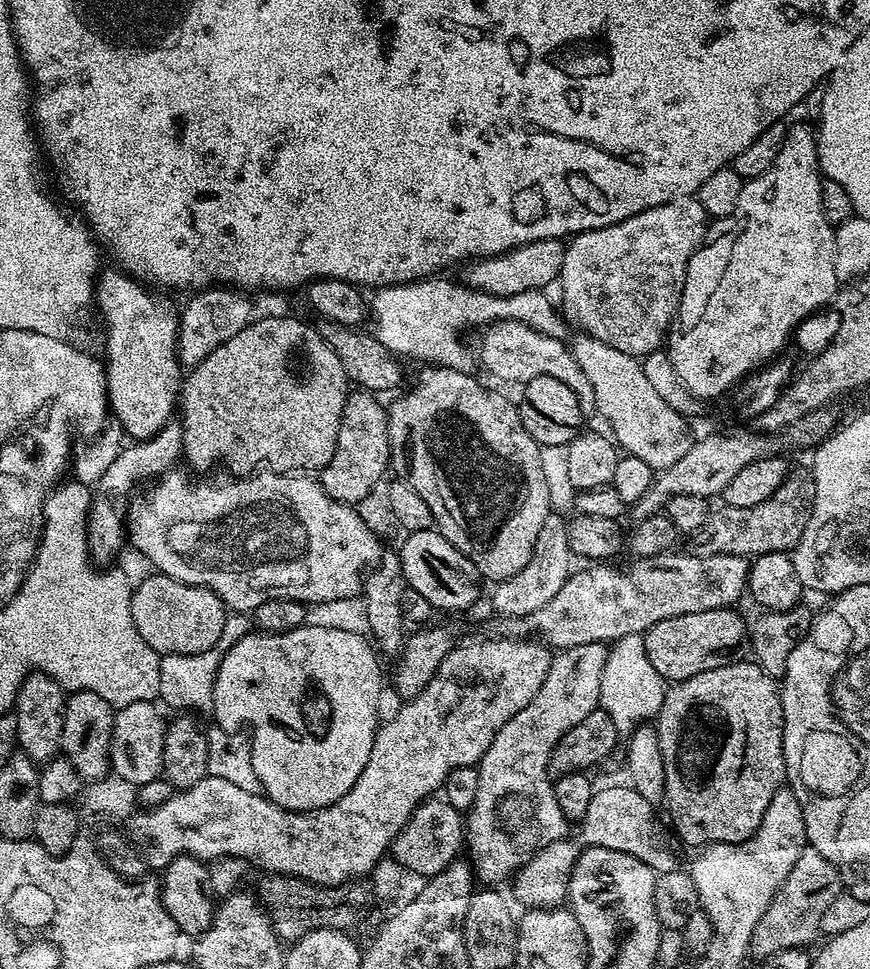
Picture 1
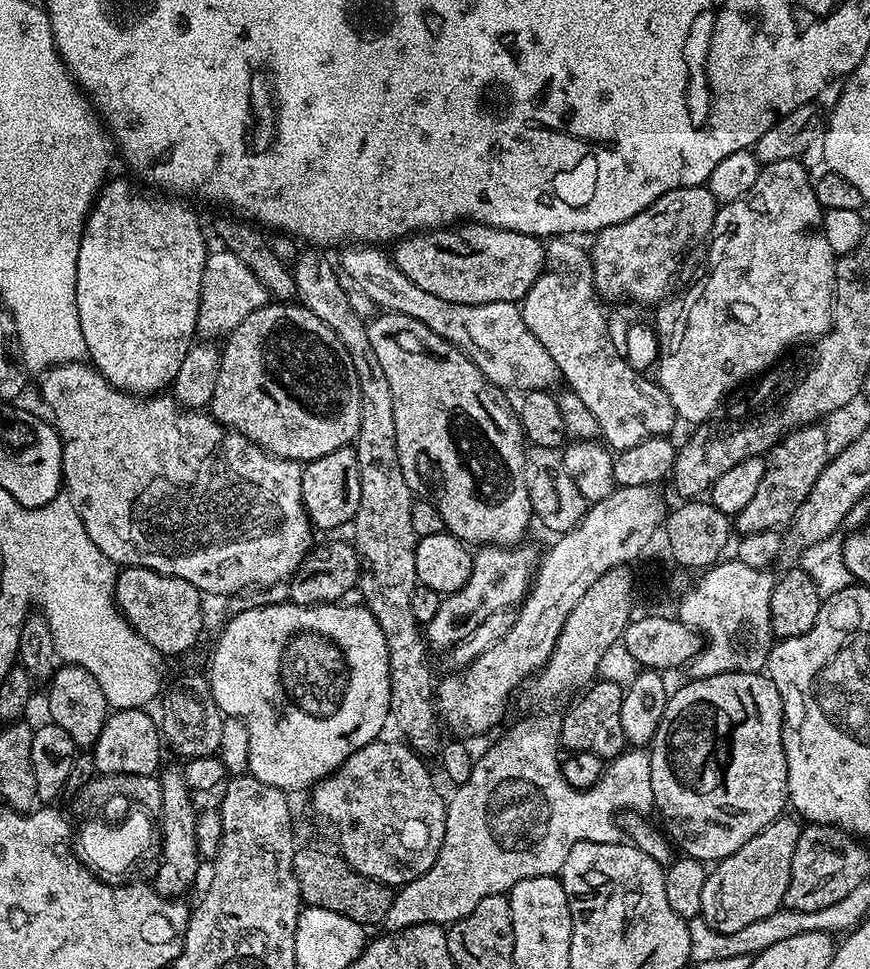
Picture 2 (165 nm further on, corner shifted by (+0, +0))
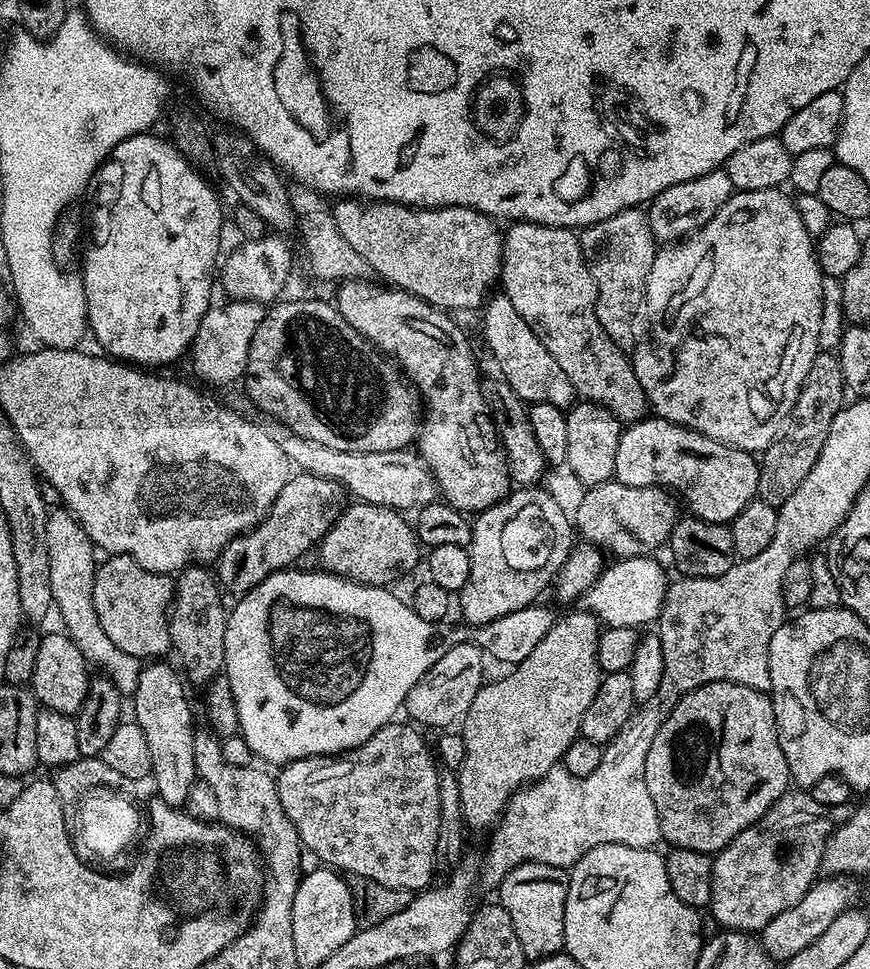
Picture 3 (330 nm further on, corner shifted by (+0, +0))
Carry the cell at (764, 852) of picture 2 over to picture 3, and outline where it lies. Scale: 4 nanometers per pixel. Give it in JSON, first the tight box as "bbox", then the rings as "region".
{"bbox":[710,791,834,933],"region":[[[796,791],[800,792],[785,792],[758,823],[742,830],[721,852],[715,853],[710,913],[721,929],[759,933],[770,918],[790,910],[821,875],[824,842],[832,834],[834,820],[828,817],[829,809],[807,791]]]}

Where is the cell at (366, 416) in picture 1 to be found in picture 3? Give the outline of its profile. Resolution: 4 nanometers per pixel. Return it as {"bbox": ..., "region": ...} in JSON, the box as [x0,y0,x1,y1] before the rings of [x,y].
{"bbox":[214,472,346,594],"region":[[[309,472],[291,476],[260,523],[248,532],[241,532],[220,551],[220,559],[214,564],[219,587],[243,594],[270,578],[270,574],[291,569],[295,565],[292,563],[302,559],[311,548],[313,551],[334,526],[346,507],[344,496],[346,489],[330,478]]]}

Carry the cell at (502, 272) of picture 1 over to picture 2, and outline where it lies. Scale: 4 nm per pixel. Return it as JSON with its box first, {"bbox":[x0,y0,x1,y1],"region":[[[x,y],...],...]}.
{"bbox":[390,222,545,304],"region":[[[461,222],[446,228],[433,228],[418,232],[395,241],[390,255],[392,262],[410,282],[422,286],[429,294],[446,298],[446,302],[463,304],[485,304],[486,302],[520,302],[534,286],[534,282],[544,271],[545,245],[537,237],[505,228],[492,228],[488,224]]]}

